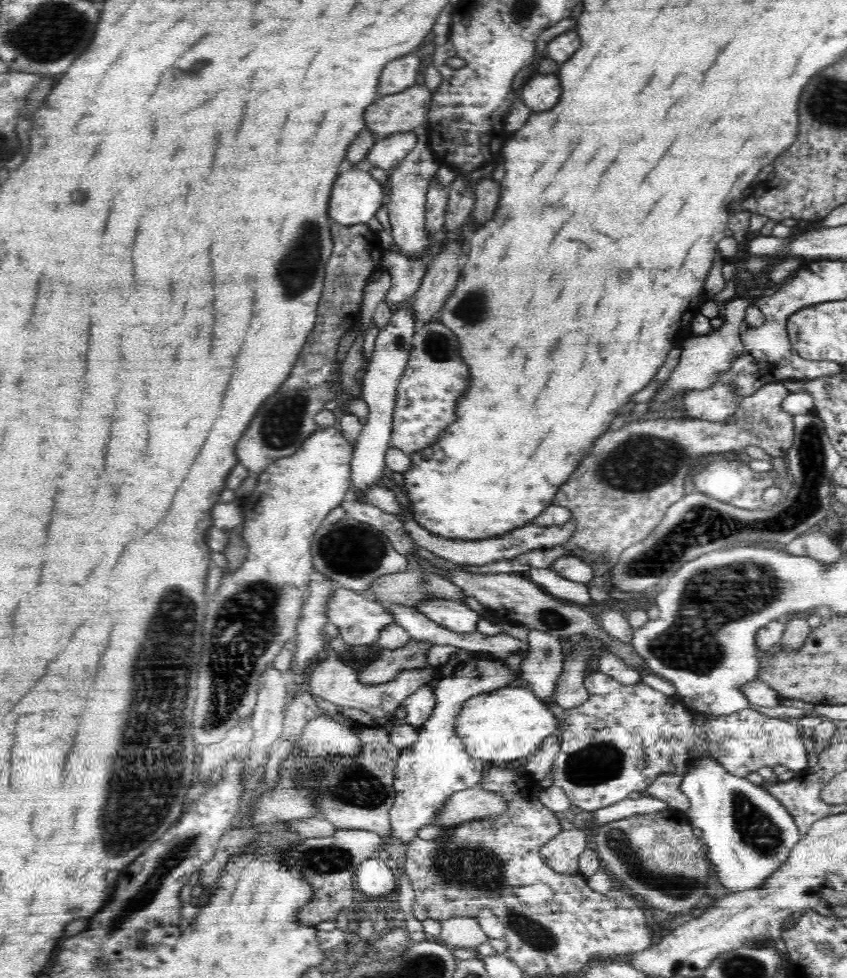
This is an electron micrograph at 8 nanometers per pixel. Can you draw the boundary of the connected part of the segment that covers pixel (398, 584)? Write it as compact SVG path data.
M407 571L376 578L366 596L379 602L416 607L428 598L448 598L464 603L467 594L446 576Z

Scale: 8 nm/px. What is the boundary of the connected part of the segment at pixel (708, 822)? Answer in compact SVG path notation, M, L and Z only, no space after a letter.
M698 756L698 762L694 762L686 776L682 777L680 790L689 798L690 808L685 814L686 819L692 826L700 828L701 838L709 848L707 859L711 862L712 871L718 876L717 890L720 893L742 892L764 886L766 878L786 862L790 850L802 838L790 813L781 802L766 792L762 782L726 772L711 756Z

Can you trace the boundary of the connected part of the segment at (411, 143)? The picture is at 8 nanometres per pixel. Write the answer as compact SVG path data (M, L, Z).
M420 130L406 131L392 134L384 140L379 139L358 166L363 170L378 167L390 172L404 160L410 150L414 149L421 134Z

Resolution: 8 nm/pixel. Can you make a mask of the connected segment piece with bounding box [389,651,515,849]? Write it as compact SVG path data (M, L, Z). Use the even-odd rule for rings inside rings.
M470 651L468 656L469 658L474 658L473 661L476 661L474 665L462 662L451 668L451 672L450 670L444 672L444 665L447 663L444 662L444 664L436 668L437 677L434 680L434 684L432 684L436 696L436 706L434 706L434 710L432 710L428 720L417 728L418 738L414 740L414 744L408 746L398 756L395 768L395 781L393 782L396 796L389 814L391 818L390 837L398 849L401 849L403 844L412 842L417 837L416 833L421 829L432 825L448 797L451 797L456 792L480 785L483 775L488 768L487 761L478 758L476 755L468 754L468 751L465 750L462 741L455 734L455 717L458 716L464 702L468 698L508 687L515 680L515 673L505 665L503 659L495 658L490 653Z

